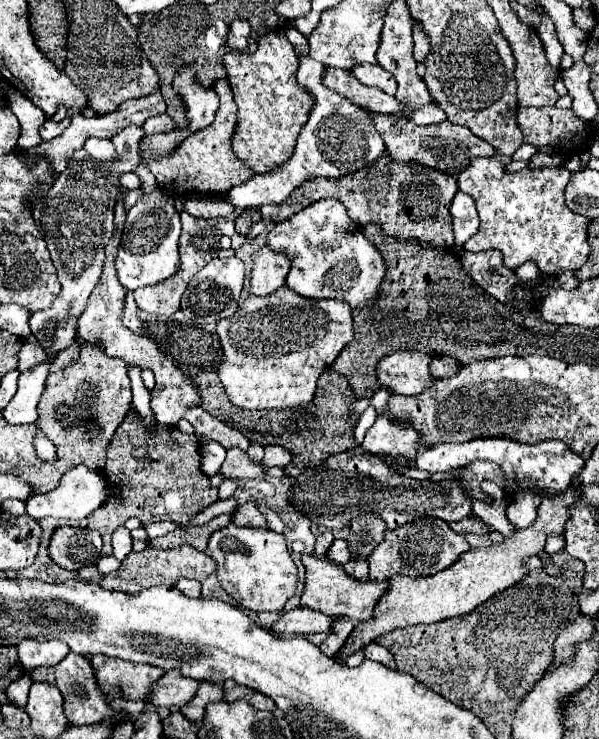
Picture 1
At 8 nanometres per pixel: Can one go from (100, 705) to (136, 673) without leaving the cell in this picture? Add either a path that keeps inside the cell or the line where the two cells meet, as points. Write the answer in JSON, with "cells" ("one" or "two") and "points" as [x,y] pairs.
{"cells":"two","points":[[94,674],[98,688],[101,688],[102,694],[106,695],[109,699],[125,697],[125,699],[131,701],[146,701]]}

